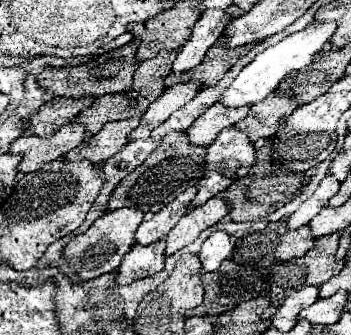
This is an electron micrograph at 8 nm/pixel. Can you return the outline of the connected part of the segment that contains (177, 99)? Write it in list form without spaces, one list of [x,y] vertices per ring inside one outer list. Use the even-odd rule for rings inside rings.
[[[180,82],[180,84],[170,86],[170,88],[168,88],[156,102],[152,102],[152,106],[146,110],[146,114],[142,116],[140,126],[132,132],[132,138],[130,138],[130,140],[148,138],[156,126],[160,126],[164,120],[168,120],[172,112],[176,112],[176,110],[180,110],[182,106],[186,106],[200,90],[202,90],[202,86],[200,86],[198,82]]]

